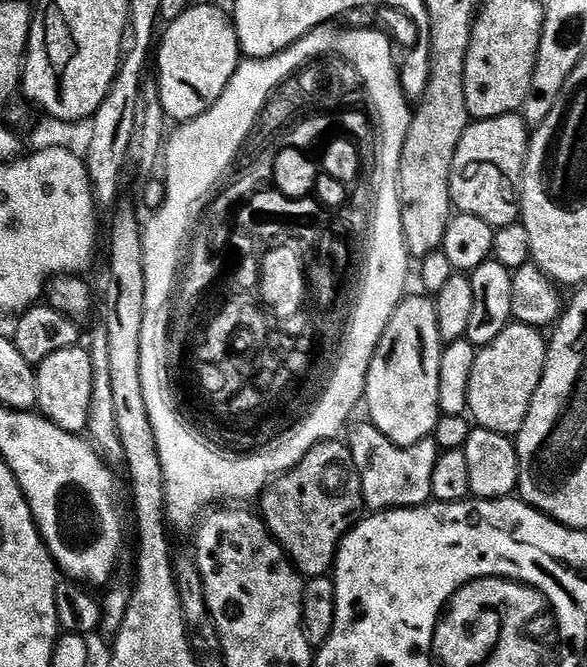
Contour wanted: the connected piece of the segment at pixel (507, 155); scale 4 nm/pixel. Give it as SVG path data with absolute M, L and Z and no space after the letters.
M523 115L499 116L469 123L452 163L452 202L461 213L484 219L493 229L515 224L520 220L520 189L524 186L524 162L528 158L530 125Z

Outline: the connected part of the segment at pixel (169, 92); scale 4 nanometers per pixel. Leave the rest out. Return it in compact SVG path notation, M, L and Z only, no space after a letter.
M216 4L188 8L164 32L156 52L160 104L176 122L193 120L214 105L226 90L242 61L242 36L232 20Z

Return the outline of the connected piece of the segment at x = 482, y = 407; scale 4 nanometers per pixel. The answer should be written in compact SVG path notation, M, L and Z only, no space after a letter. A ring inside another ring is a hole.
M512 322L488 345L481 347L468 383L468 411L479 427L508 438L526 422L534 394L548 364L549 341L539 327Z

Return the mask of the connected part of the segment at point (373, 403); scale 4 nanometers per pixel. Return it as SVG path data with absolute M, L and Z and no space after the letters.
M409 295L400 301L394 318L388 324L390 340L392 336L388 356L377 354L372 359L368 380L364 384L367 419L398 448L413 448L418 442L429 439L442 415L440 371L446 342L440 336L435 299L419 295Z

